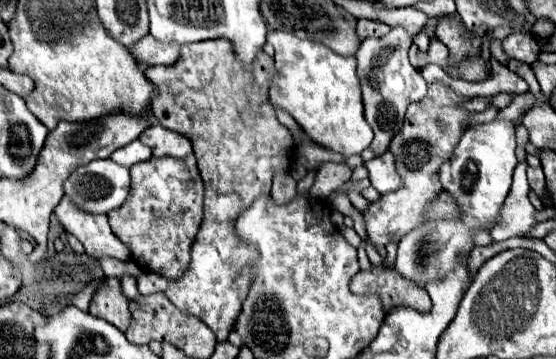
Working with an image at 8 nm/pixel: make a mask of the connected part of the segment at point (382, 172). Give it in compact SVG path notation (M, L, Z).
M386 151L384 155L376 157L376 159L370 159L364 163L366 169L368 169L368 177L370 177L370 183L372 187L380 193L380 195L386 195L386 193L392 193L396 191L402 181L396 173L396 167L394 167L394 157Z

